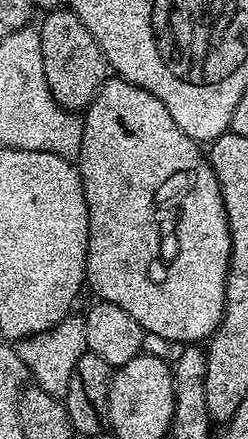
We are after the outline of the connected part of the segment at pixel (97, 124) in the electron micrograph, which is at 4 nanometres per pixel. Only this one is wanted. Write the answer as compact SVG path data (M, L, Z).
M119 78L109 79L100 93L92 99L83 113L84 133L82 146L78 157L80 181L84 187L84 197L88 207L88 257L84 274L87 287L97 292L99 299L105 304L122 306L138 326L142 326L149 337L157 336L160 340L173 340L176 346L187 346L204 342L215 332L224 316L226 302L226 282L228 281L228 263L232 253L232 235L228 229L228 220L224 216L224 203L218 186L218 178L214 174L209 157L197 141L191 140L180 129L178 122L170 118L170 110L154 94L134 86L128 80Z

